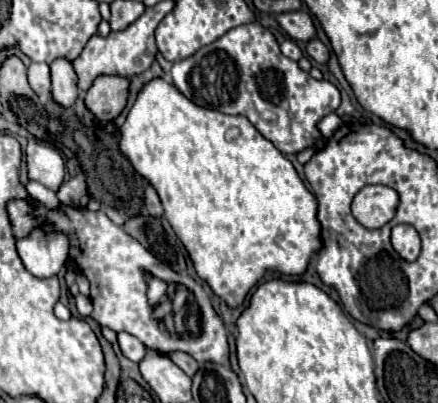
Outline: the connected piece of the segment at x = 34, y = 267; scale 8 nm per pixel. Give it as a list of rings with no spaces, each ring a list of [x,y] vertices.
[[[49,221],[33,227],[31,233],[17,241],[17,251],[23,265],[35,277],[57,275],[69,255],[69,237],[61,231],[49,229]]]

